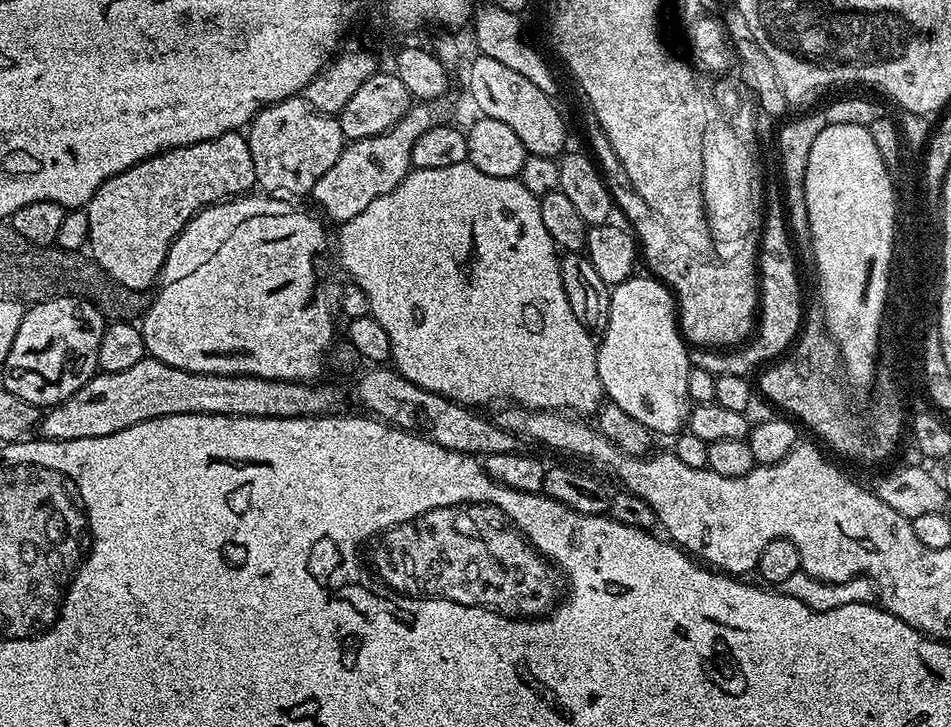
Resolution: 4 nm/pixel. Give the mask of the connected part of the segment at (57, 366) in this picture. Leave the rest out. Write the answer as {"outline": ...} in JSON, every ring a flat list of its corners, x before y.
{"outline":[[56,296,52,300,31,305,22,318,22,326,18,326,18,334,14,337,14,346,10,346,10,354,6,354,6,362,2,366,2,387,10,394,37,406,63,404,97,375,98,350,102,346,105,327,103,314,89,300,79,300,76,296]]}

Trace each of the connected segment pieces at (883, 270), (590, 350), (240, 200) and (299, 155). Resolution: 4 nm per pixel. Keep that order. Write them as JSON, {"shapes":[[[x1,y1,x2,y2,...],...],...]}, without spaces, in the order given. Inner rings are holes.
{"shapes":[[[831,124,822,130,822,134,814,135,810,146,810,158,806,162,805,196,806,196,806,219,808,219,807,235,812,239,811,263,816,263,815,283,824,289,824,304,826,306,826,330,834,337,836,350,842,358,844,373,848,380,852,380,852,388,856,392,864,392,868,388,868,380,872,380,872,348,876,348,877,339,881,336,882,325,885,323,885,308,890,303,888,297,888,279,892,276,892,262,894,264,894,249,898,233,897,215,898,199,892,189,893,173,888,170,882,158,879,156,878,147,874,144,869,129,863,124]],[[462,163,458,166,438,166,438,170,430,170,429,168,417,168,409,171,399,186,394,190,390,190,388,194,382,194,378,198,374,198,374,202,370,202,370,206,366,206,366,210,362,210,362,214,358,214,354,218,350,218,344,224,339,225,340,231,340,264,348,271,347,279,351,283,357,284,366,294,366,302,368,310,373,320,378,322,378,326,382,326,382,330,388,339,388,351,390,353,391,363,394,365,395,371,400,376,418,386,426,392,432,392,435,396,444,396,447,400,461,406,467,406,473,410,479,409,479,404,492,404,495,400,513,400,513,405,519,406,524,410,568,410,564,408,573,408,581,417,588,418,588,415,599,413,602,401,605,399,604,387,598,378,598,362,596,361,597,341,594,339,593,333,584,327,582,322,578,322,578,318,574,318,574,310,570,310,570,302,566,302,566,290,562,290,562,274,560,273,560,256,556,243,550,238,550,233,546,231,546,225,542,222,542,210,538,197,530,194,530,190,526,190,526,186,522,186,522,182,518,178,490,178,490,174,482,174,482,170,478,170,470,163]],[[256,194,230,198,198,213,170,246,164,268,158,277,158,291,168,292,172,284,180,284,180,280,196,276,196,272,200,272,208,260,216,260,216,252,220,252,220,248,224,248,224,244,228,244,228,240,232,240,232,236,236,236,244,224,252,224,252,220,276,220,276,210,261,210,259,198]],[[303,98,280,100,269,104,265,111,257,112,247,129,246,139,250,158,254,158,259,191,277,192,280,196,307,197,318,178,338,162,346,143,339,119,313,112]]]}

